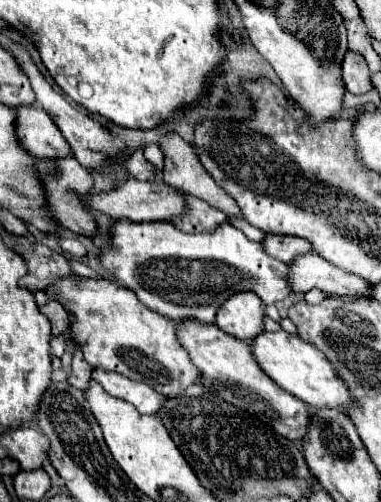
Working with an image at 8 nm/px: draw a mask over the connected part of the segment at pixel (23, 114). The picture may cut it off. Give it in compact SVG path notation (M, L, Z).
M40 106L16 108L16 136L32 156L56 158L72 154L66 138Z

